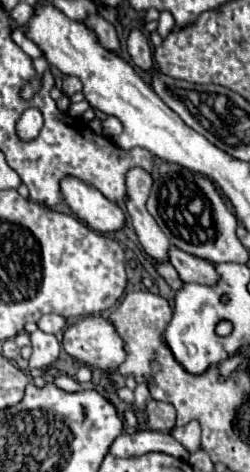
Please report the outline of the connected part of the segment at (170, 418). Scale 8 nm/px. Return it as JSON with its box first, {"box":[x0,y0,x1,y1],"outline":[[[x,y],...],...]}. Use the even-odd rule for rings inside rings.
{"box":[147,400,175,432],"outline":[[[151,400],[147,404],[147,420],[149,420],[151,430],[169,432],[175,426],[175,410],[167,402]]]}

